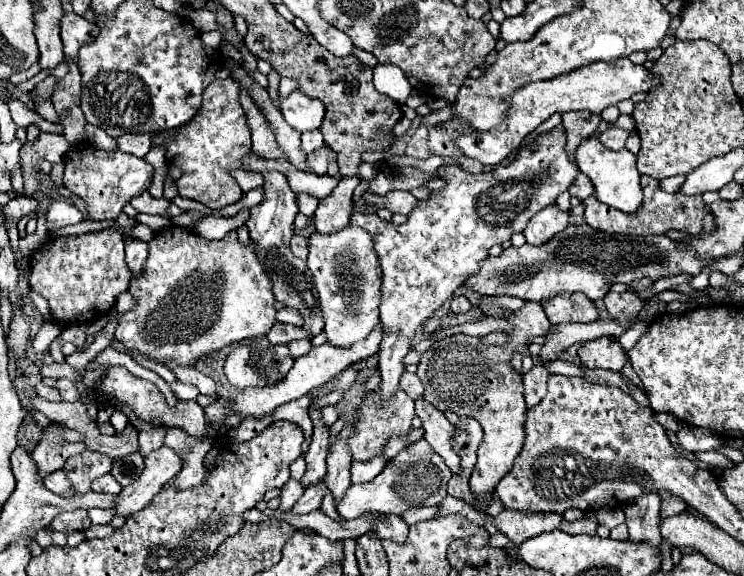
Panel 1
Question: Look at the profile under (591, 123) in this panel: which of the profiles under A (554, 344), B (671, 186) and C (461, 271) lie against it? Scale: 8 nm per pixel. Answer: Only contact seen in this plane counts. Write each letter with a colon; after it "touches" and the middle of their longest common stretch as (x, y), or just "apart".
A: apart
B: apart
C: touches (566, 143)

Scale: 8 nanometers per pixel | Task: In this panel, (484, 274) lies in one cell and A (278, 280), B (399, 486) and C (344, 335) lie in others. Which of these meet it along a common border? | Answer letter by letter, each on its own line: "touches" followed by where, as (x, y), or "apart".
A: apart
B: apart
C: apart

